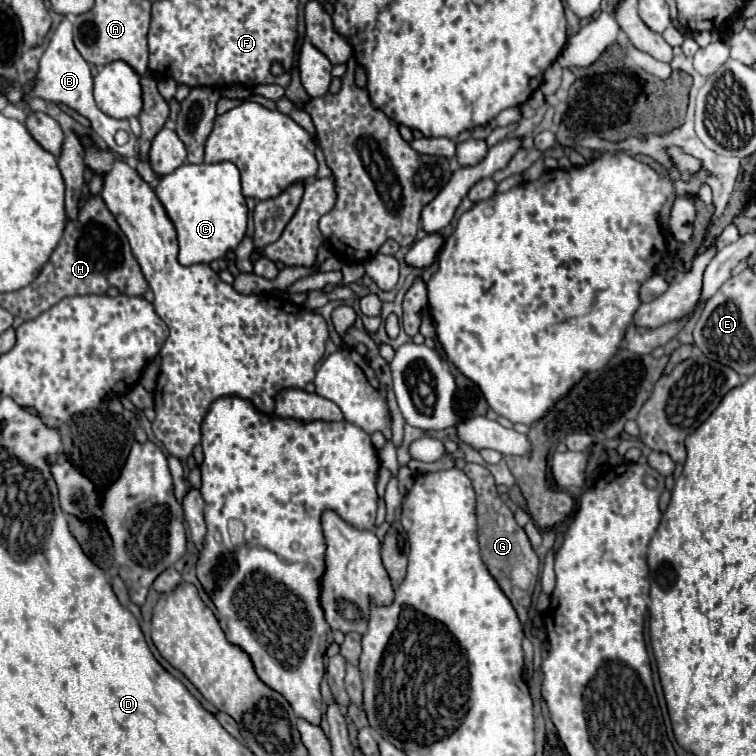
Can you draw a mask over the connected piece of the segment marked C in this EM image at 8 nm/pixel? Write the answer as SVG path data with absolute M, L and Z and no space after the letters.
M186 163L176 171L162 175L154 193L178 231L180 265L210 263L220 259L228 251L236 249L246 235L248 209L240 191L240 171L232 163Z

